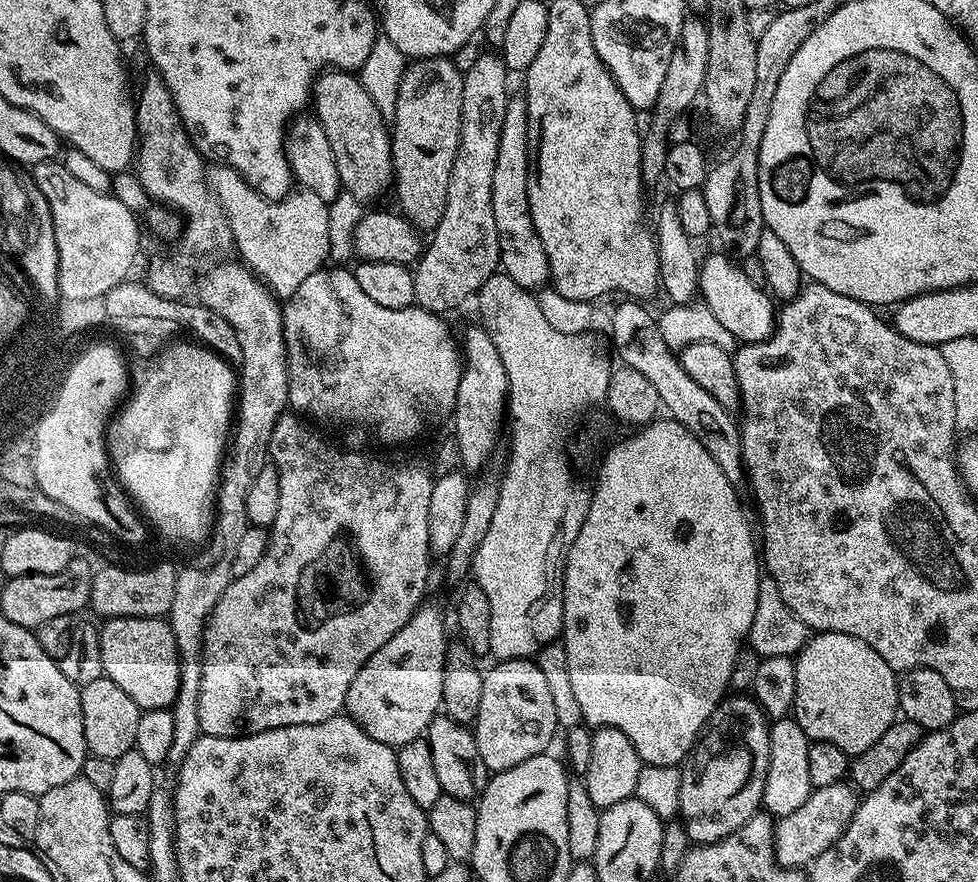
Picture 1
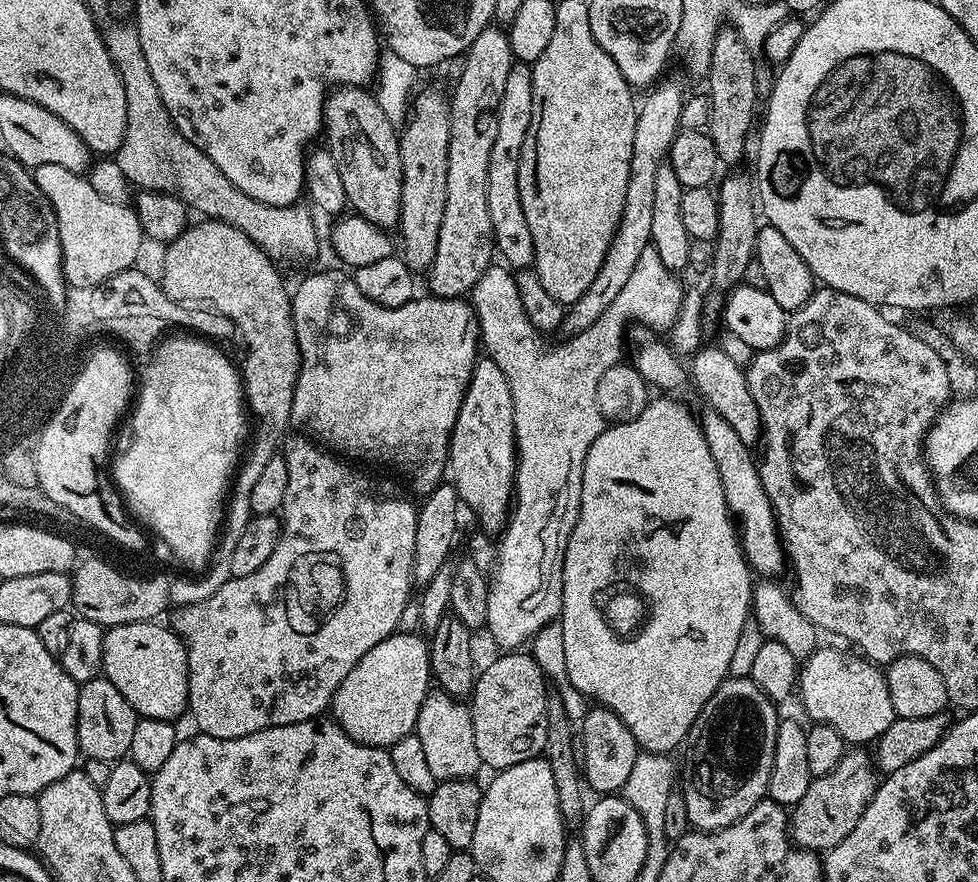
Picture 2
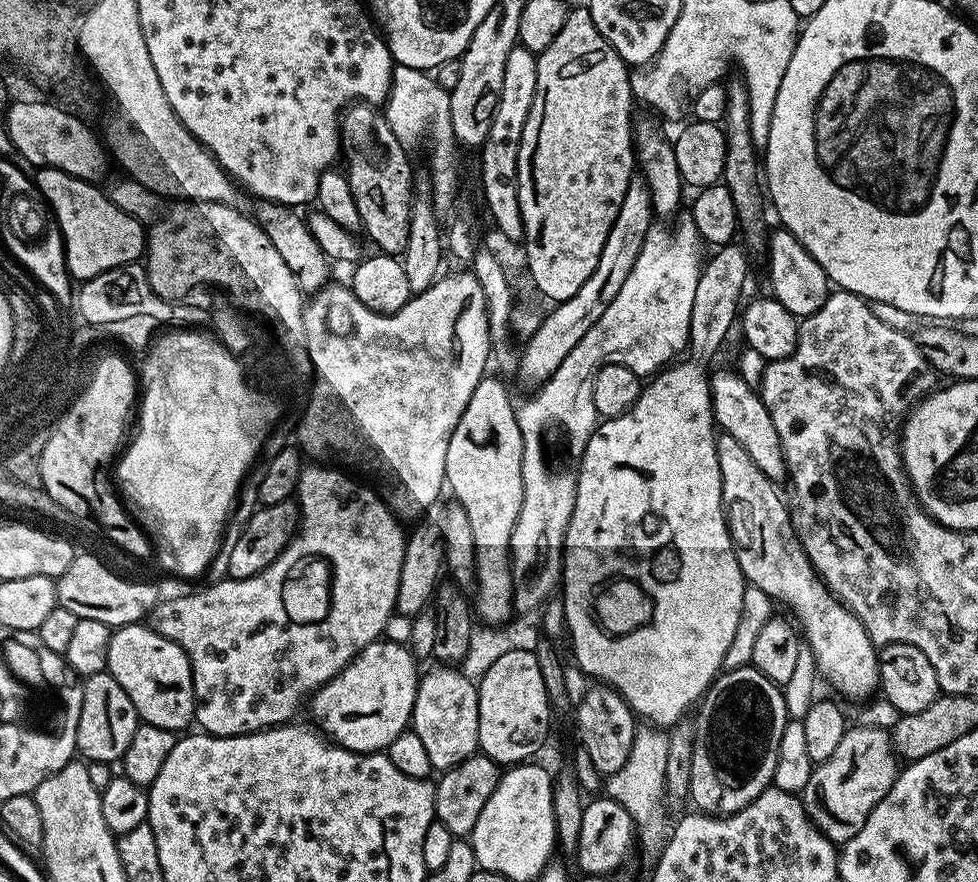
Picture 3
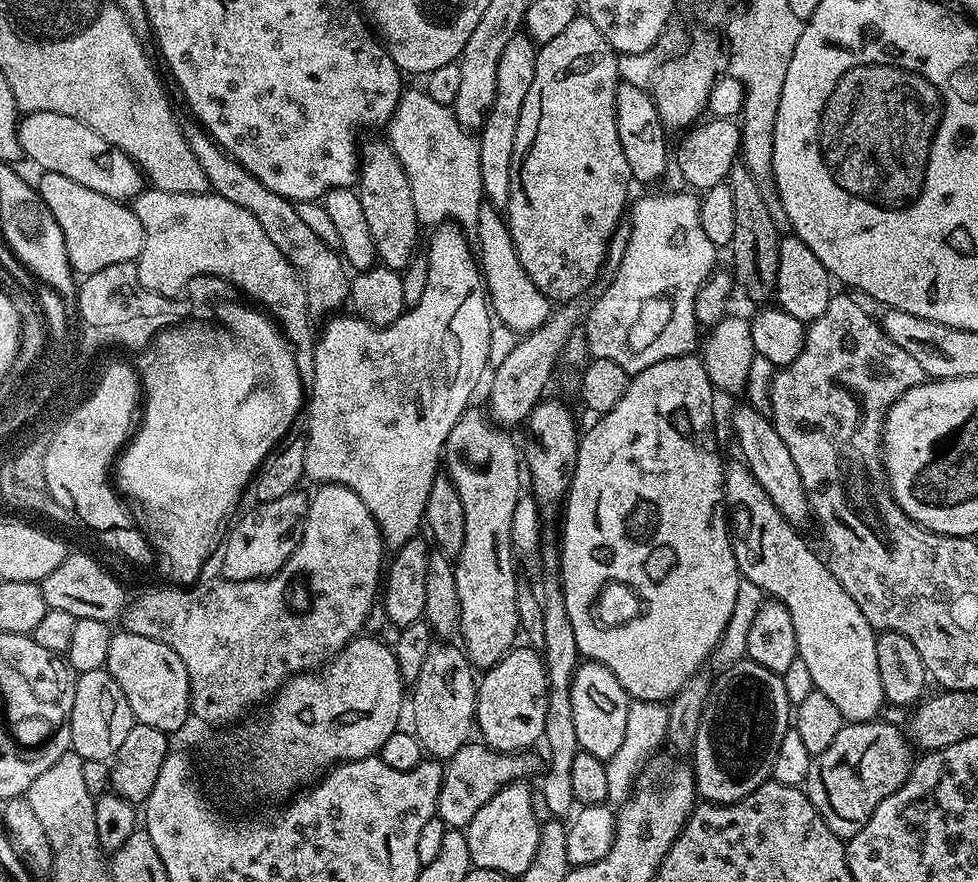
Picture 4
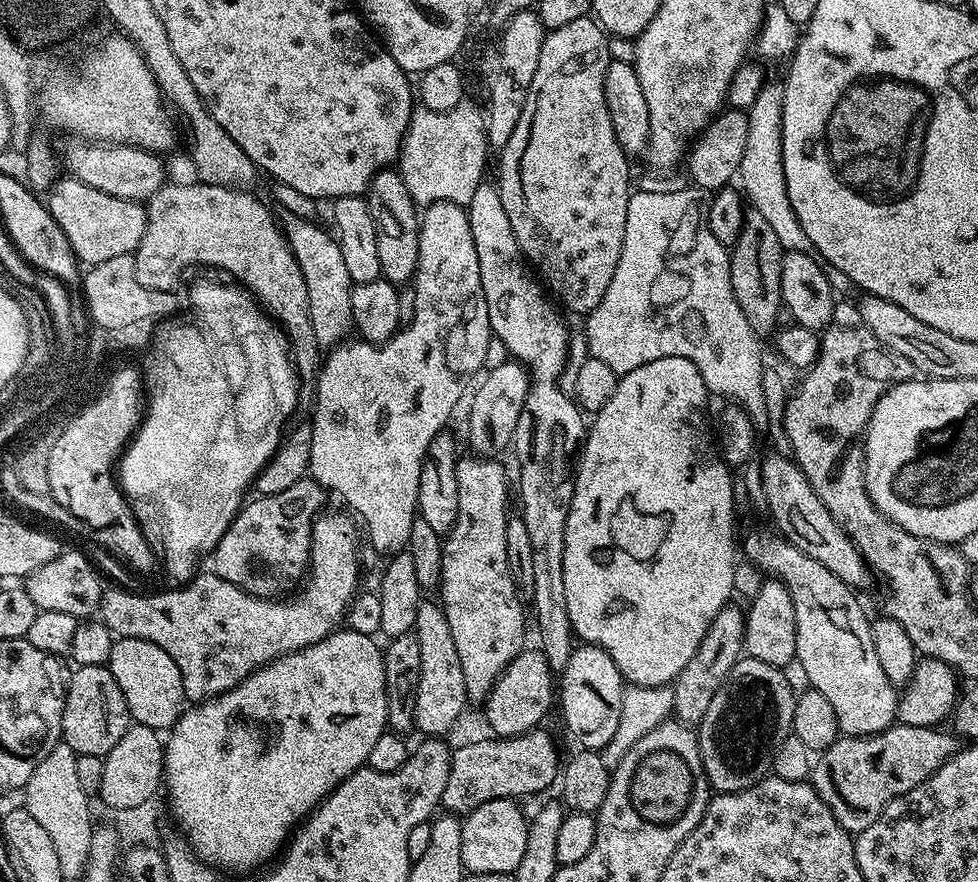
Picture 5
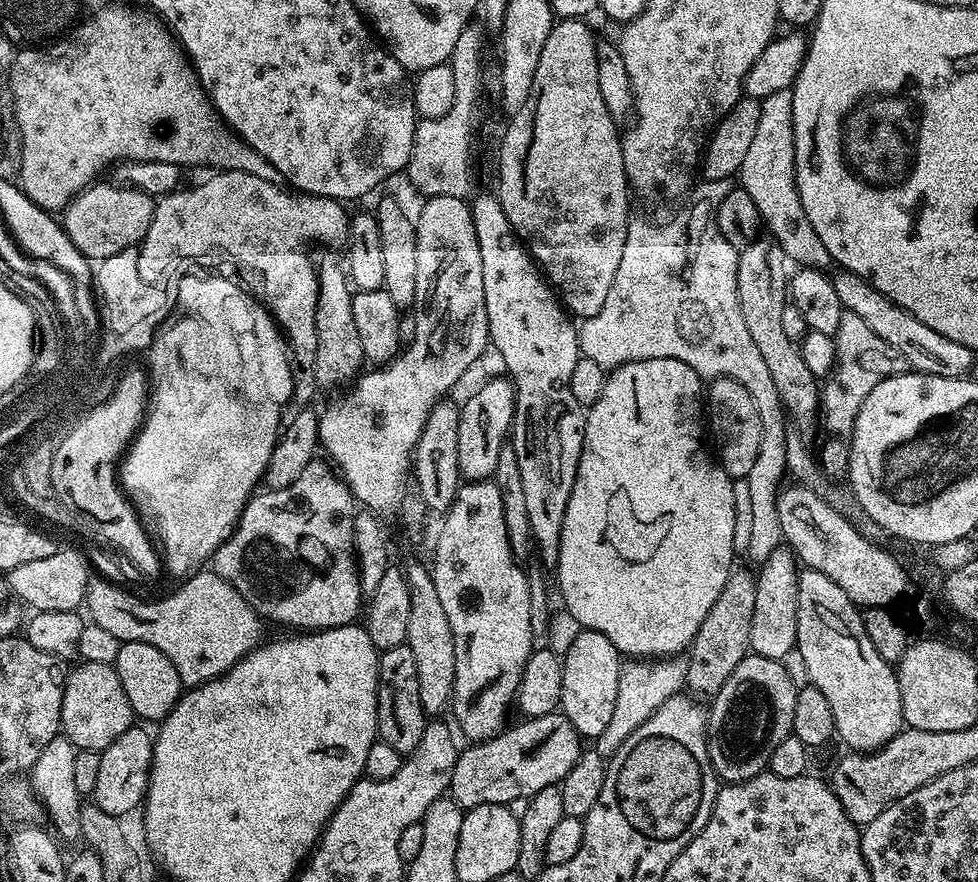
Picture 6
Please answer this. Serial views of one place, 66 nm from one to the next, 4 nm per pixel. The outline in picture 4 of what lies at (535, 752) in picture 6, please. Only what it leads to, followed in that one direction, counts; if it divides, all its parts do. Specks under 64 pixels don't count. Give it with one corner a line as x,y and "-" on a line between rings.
469,742
462,746
462,750
458,750
458,754
454,754
444,764
444,778
440,787
440,797
436,803
436,816
441,822
452,830
467,829
469,822
474,818
474,814
478,814
478,810
482,806
486,806
486,802
490,802
490,798
494,798
494,794
498,794
503,788
509,784
527,781
527,776
532,776
536,771
541,771
540,760
536,756
531,756
531,751
523,752
495,752
493,748
489,748
483,742

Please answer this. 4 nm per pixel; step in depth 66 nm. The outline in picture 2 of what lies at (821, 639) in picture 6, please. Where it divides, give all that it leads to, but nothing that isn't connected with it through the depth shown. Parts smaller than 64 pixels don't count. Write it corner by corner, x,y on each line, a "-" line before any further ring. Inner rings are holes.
711,410
699,413
702,438
706,438
706,447
710,449
710,458
718,466
718,478
722,478
722,494
726,494
726,506
732,514
740,537
740,549
748,560
753,573
764,578
779,577
779,572
786,568
784,545
780,539
780,527
776,524
776,515
766,498
762,486
760,465
757,457
752,457
753,449
734,431
734,426
722,418
722,414
-
761,572
761,573
760,573

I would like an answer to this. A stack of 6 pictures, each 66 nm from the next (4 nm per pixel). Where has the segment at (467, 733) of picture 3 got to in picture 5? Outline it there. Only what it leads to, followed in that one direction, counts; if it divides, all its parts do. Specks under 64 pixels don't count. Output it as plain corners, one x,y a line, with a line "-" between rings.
422,602
418,606
418,618
414,635
418,638
422,653
422,670
416,687
416,705
412,707
414,724
428,738
444,738
460,720
464,704
469,703
466,678
462,672
462,658
454,647
454,634
450,634
450,622
439,603

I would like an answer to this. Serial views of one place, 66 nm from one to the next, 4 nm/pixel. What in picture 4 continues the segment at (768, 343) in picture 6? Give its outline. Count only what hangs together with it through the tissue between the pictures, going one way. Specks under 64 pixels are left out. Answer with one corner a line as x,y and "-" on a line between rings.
737,162
730,170
726,183
734,194
734,238
730,245
732,266
730,272
735,283
744,287
744,292
754,303
763,305
776,295
778,278
778,250
782,239
774,218
770,218
768,203
761,181
752,177
743,163

